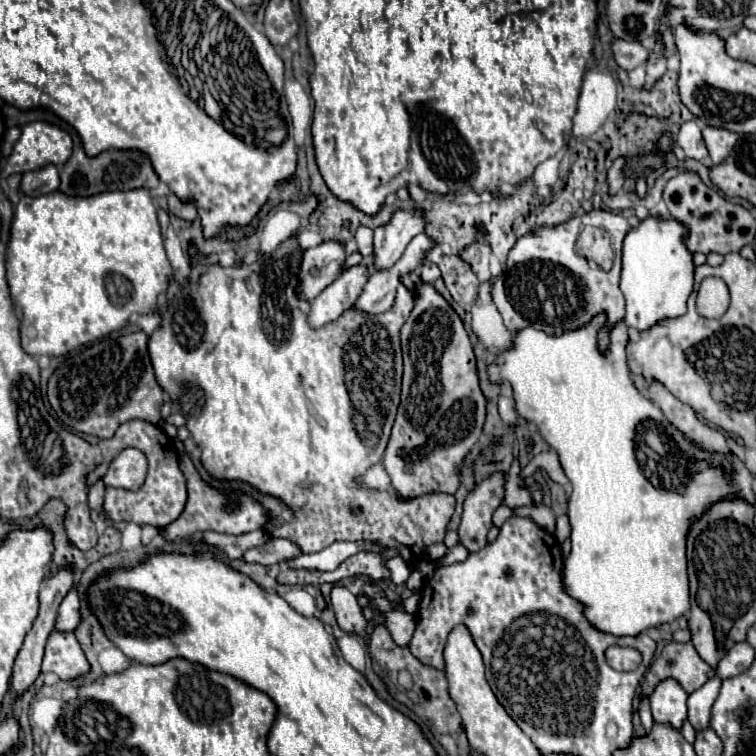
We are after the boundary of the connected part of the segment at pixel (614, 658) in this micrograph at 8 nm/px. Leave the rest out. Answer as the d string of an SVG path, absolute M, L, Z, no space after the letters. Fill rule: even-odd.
M612 645L606 649L606 661L610 667L614 667L618 671L632 671L640 663L640 653L632 647Z

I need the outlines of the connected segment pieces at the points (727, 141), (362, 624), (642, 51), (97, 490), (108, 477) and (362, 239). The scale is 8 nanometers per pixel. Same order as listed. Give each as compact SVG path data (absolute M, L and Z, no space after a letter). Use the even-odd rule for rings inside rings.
M704 127L702 129L702 139L710 151L710 157L712 157L712 163L718 165L722 163L728 153L734 149L736 141L738 141L738 135L728 131L728 129L716 129L716 127Z
M334 585L330 591L332 599L332 609L336 613L338 627L346 633L356 633L360 635L366 629L366 619L362 617L362 607L358 605L356 595L352 595L346 587Z
M614 39L612 41L612 53L614 53L616 65L622 67L624 71L634 69L634 67L646 63L646 59L648 59L648 49L638 41Z
M96 481L96 483L92 483L92 489L88 493L88 503L90 503L92 509L100 511L102 509L102 501L104 501L104 483Z
M128 447L118 453L118 457L110 463L108 473L102 477L102 481L110 487L122 487L136 491L142 487L144 477L148 471L148 463L144 453L136 447Z
M360 226L355 235L357 241L357 251L363 257L370 255L373 252L373 231L365 226Z

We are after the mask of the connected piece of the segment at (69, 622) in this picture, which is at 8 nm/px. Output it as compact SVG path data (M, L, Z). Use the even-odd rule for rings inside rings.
M72 589L64 597L64 601L62 601L60 609L58 609L56 629L58 631L74 631L78 627L78 623L80 623L78 609L80 609L80 601L78 601L78 595L76 595L76 589Z

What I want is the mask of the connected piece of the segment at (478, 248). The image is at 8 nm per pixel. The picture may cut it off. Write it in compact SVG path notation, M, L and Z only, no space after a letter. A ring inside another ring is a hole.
M478 227L480 231L480 239L474 241L472 245L468 245L464 249L464 253L460 253L460 257L472 267L472 271L478 275L480 282L490 281L490 269L488 269L488 259L490 259L490 245L486 241L486 233L484 227Z

